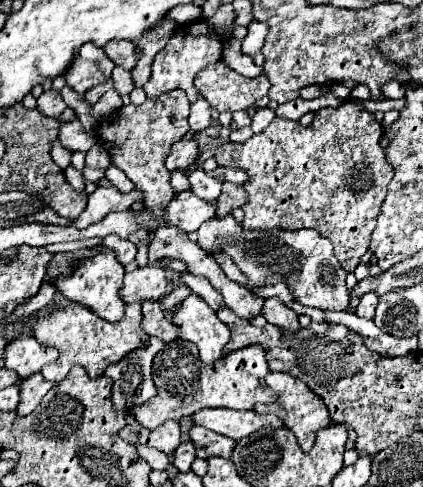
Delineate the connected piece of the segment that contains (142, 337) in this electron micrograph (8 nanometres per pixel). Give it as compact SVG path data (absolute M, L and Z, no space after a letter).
M141 302L127 304L125 318L121 322L107 322L107 320L99 318L95 312L91 312L89 308L81 308L81 306L67 306L63 310L55 310L53 314L49 314L47 318L39 320L33 326L35 338L45 346L57 348L57 352L59 352L59 358L55 362L47 364L41 370L41 374L51 382L61 382L67 376L67 372L71 370L71 366L79 364L87 370L87 374L91 378L103 376L103 372L107 370L109 364L119 362L123 356L127 356L135 348L147 346L149 336L147 336L147 332L143 332L141 322L143 322Z

